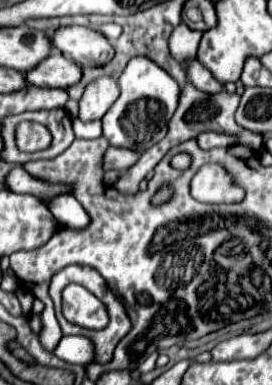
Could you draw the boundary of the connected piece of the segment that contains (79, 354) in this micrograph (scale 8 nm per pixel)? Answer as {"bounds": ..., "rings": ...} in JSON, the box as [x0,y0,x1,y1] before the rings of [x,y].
{"bounds":[55,336,95,366],"rings":[[[63,336],[59,346],[55,348],[55,356],[69,364],[81,364],[89,366],[95,360],[93,352],[93,340],[85,336]]]}

